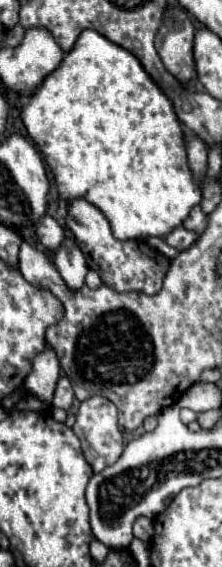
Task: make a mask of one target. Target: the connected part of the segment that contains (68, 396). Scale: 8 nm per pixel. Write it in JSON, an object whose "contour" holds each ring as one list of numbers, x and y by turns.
{"contour":[[61,376,59,382,57,382,57,390,55,390,55,398,53,398,53,406,55,408,63,408,63,410,69,410,71,404,73,404,73,388,71,388,71,382,69,378]]}

